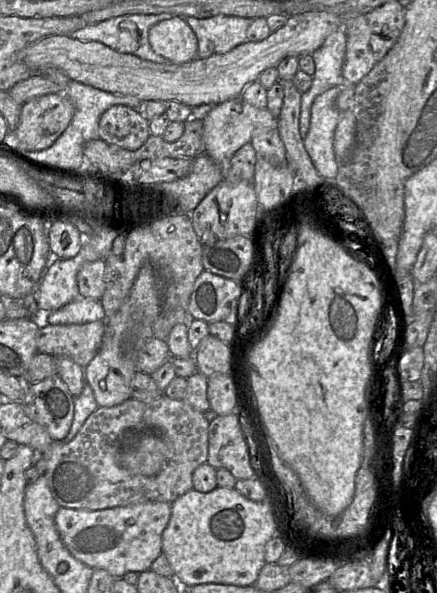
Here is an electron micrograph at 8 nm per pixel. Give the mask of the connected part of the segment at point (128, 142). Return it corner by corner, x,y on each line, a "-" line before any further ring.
114,105
99,118
99,138
123,149
139,149
149,138
149,121
137,110

